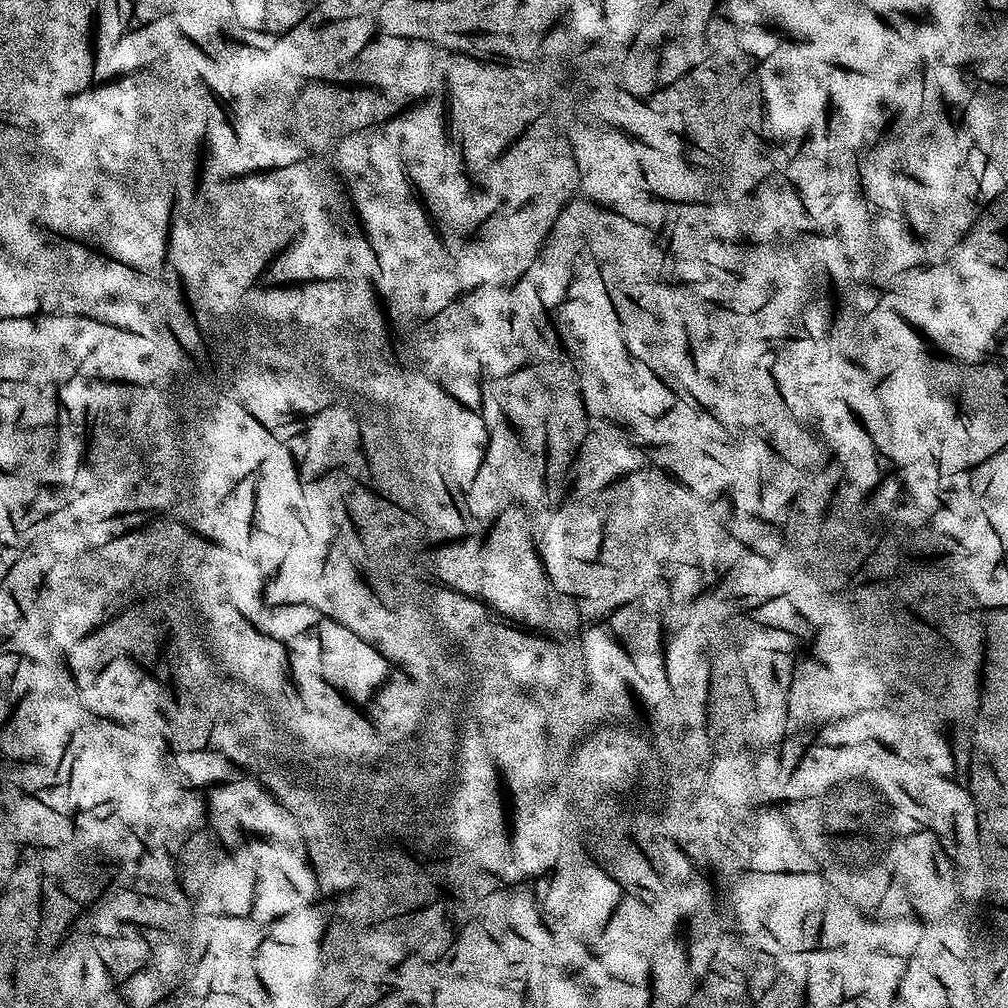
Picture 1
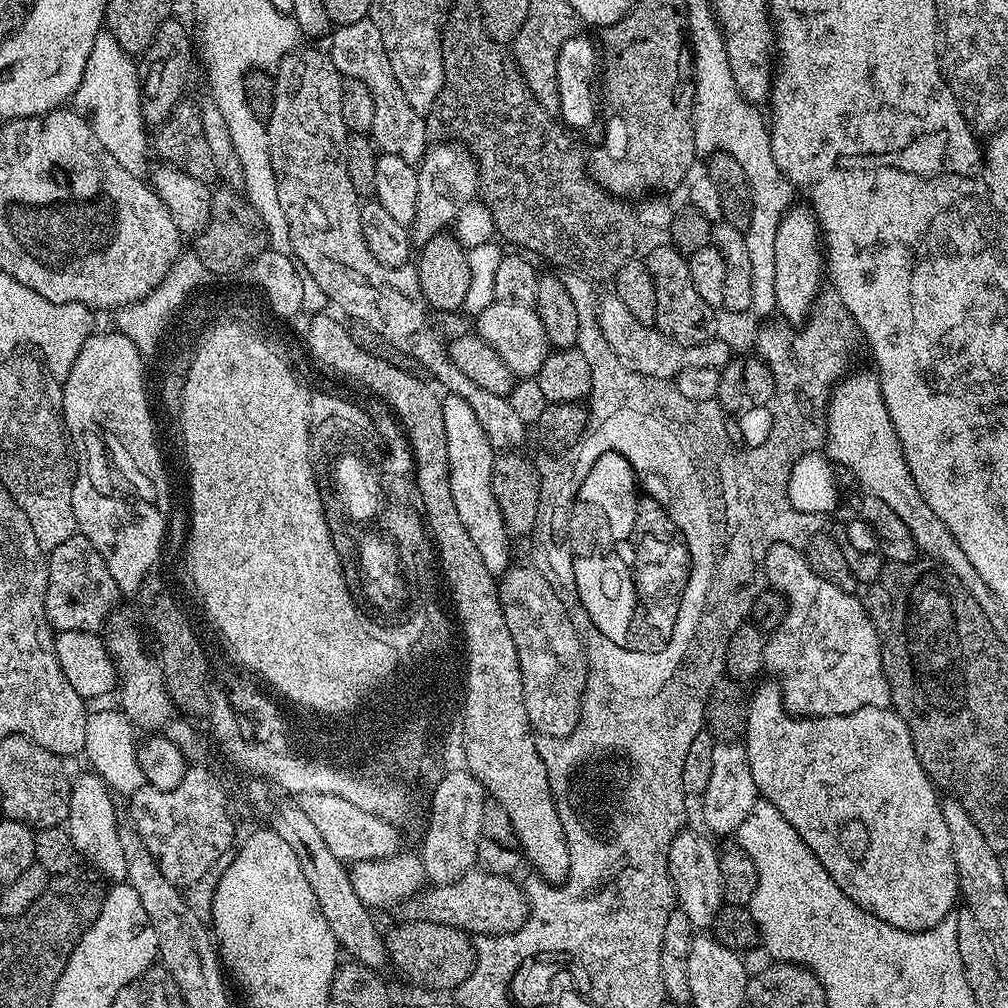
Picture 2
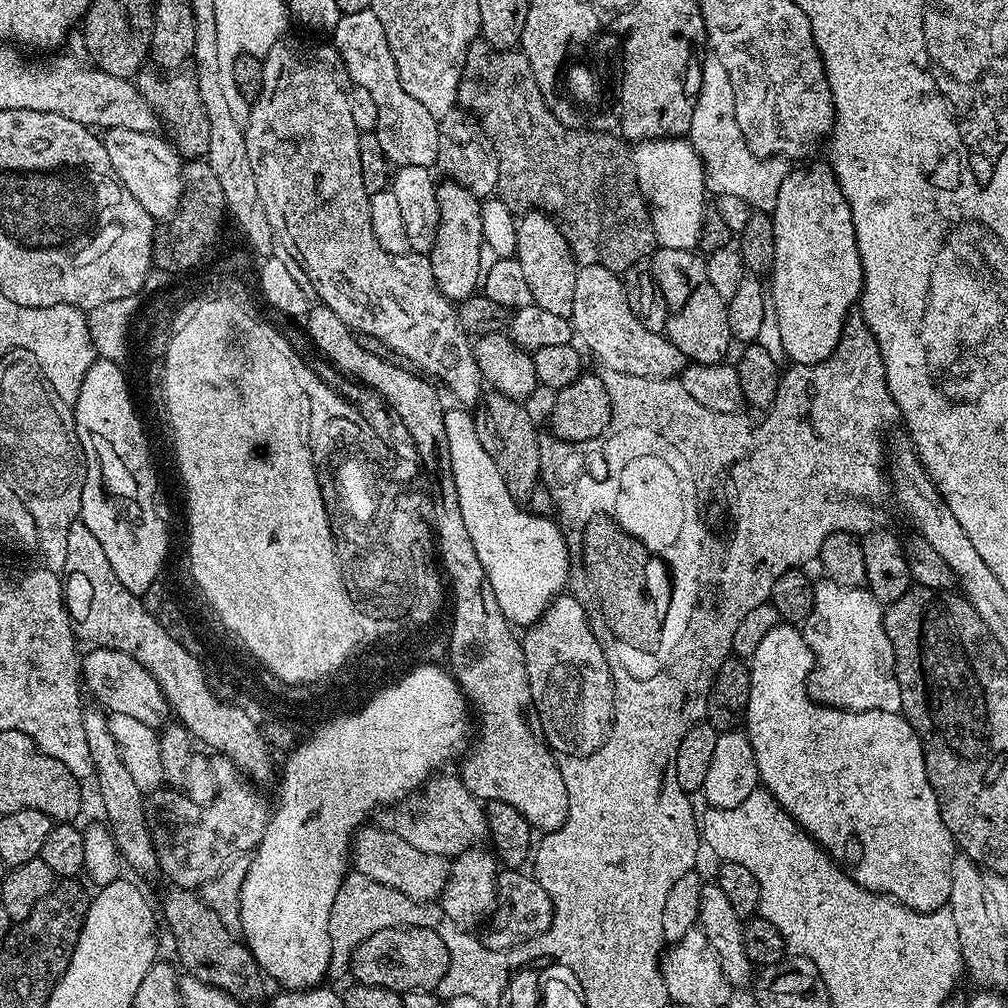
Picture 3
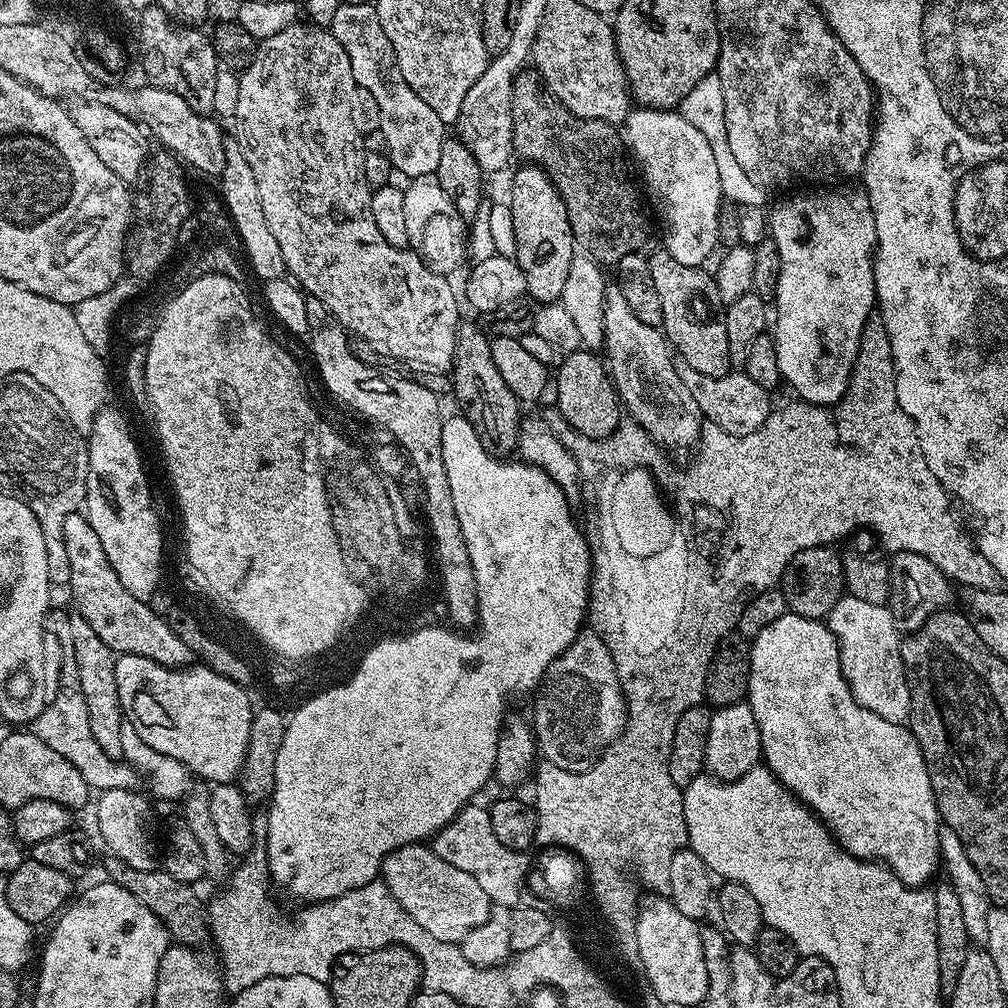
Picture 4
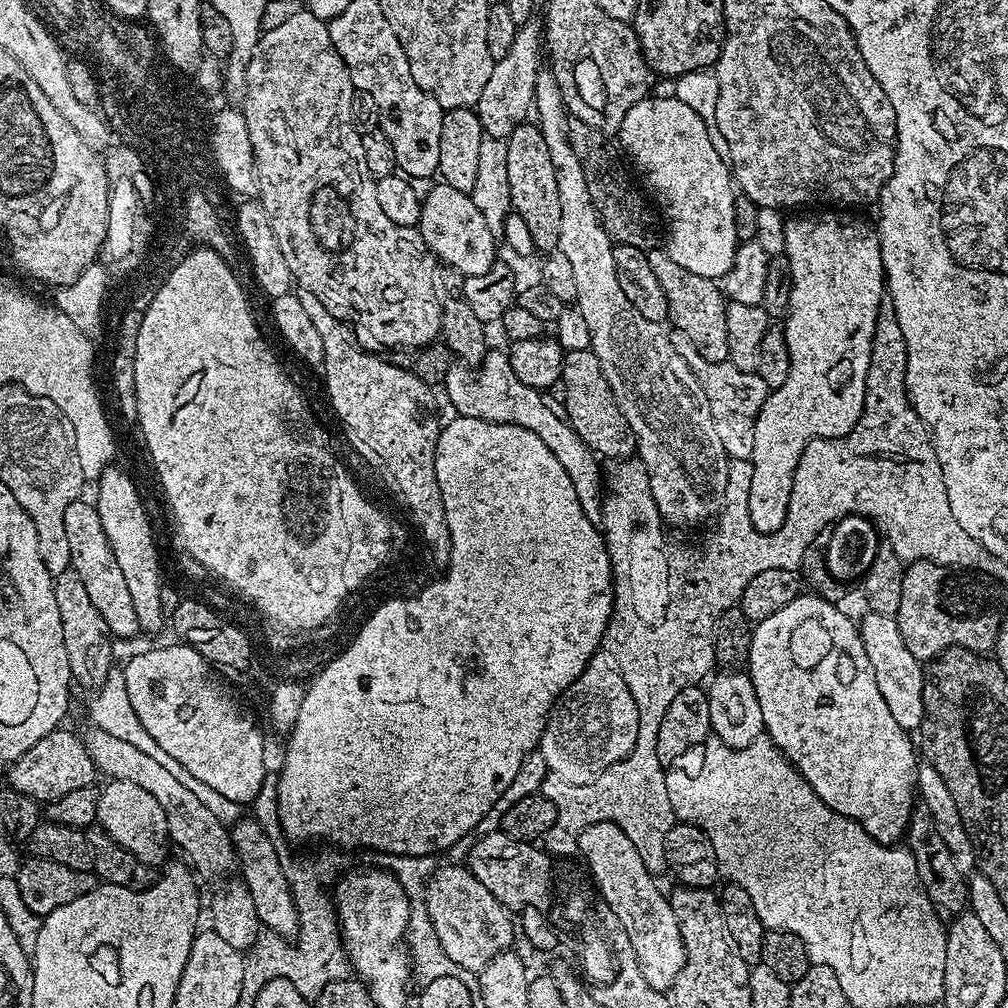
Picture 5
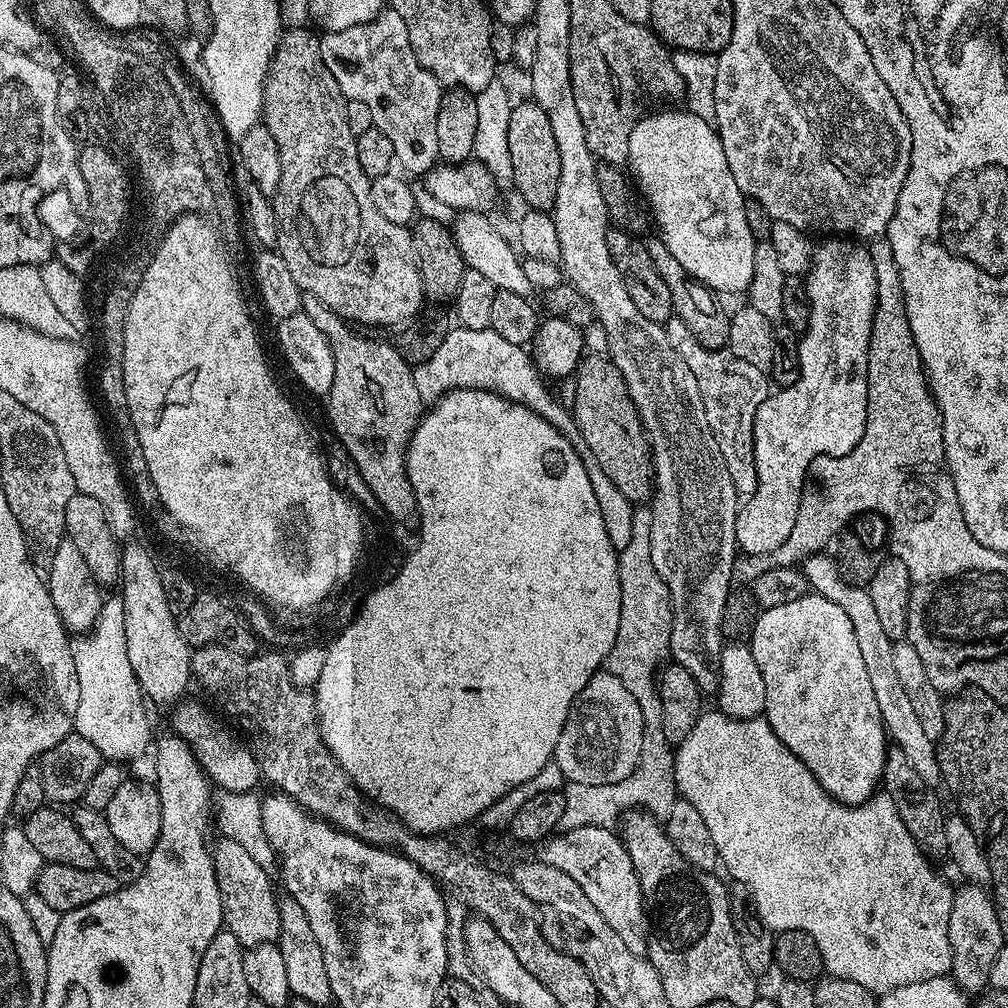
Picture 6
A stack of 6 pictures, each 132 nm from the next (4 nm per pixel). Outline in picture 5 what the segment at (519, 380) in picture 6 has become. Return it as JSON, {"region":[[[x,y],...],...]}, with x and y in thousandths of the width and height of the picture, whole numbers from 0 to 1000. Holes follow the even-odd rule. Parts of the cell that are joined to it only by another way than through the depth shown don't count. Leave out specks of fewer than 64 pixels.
{"region":[[[485,348],[479,359],[468,371],[467,364],[452,363],[445,368],[444,376],[440,378],[439,388],[444,388],[444,397],[453,406],[455,412],[482,417],[486,421],[509,421],[515,425],[526,427],[526,431],[532,431],[542,443],[558,458],[562,465],[562,471],[569,482],[569,490],[573,490],[573,498],[577,502],[577,510],[585,514],[589,521],[598,521],[599,506],[599,472],[597,460],[590,448],[573,435],[573,431],[563,416],[547,405],[540,398],[541,390],[534,385],[522,383],[520,379],[514,379],[514,371],[510,371],[510,363],[506,363],[503,348]]]}

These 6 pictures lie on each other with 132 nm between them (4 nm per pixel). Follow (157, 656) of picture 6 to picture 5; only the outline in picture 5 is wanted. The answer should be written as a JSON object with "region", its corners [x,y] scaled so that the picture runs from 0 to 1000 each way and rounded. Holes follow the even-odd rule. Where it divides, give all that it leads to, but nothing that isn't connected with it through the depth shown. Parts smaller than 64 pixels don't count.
{"region":[[[118,469],[102,472],[100,477],[93,480],[93,499],[97,514],[101,516],[101,526],[109,538],[109,546],[113,548],[113,555],[119,564],[123,563],[125,581],[133,596],[133,609],[137,609],[139,627],[159,629],[164,624],[159,620],[159,591],[155,591],[155,548],[151,544],[152,533],[148,532],[152,513],[143,505],[143,496],[133,476],[130,471],[118,472]]]}

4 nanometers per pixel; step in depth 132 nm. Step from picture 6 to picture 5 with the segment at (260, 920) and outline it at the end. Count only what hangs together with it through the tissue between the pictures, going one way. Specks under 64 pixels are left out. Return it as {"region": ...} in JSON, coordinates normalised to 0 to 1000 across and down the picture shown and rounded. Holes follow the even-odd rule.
{"region":[[[91,720],[88,723],[87,727],[82,728],[81,735],[83,743],[95,758],[96,767],[103,769],[104,766],[108,775],[124,774],[145,784],[164,805],[168,834],[174,840],[176,837],[190,852],[189,860],[195,866],[198,864],[202,869],[216,871],[233,862],[232,839],[227,831],[227,824],[199,791],[188,788],[188,784],[174,775],[157,756],[153,756],[153,752],[146,751],[139,744],[133,744],[133,740],[105,728],[99,722]]]}

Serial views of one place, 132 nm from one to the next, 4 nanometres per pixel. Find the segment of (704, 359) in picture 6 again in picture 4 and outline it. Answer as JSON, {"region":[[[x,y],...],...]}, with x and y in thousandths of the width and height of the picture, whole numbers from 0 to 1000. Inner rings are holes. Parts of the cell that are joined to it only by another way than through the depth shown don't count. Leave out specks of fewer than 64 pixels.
{"region":[[[677,356],[671,357],[671,366],[673,375],[681,379],[681,387],[685,387],[688,399],[692,399],[695,414],[701,420],[711,421],[720,427],[720,431],[748,431],[748,427],[752,427],[752,423],[756,423],[756,419],[760,419],[760,415],[768,408],[768,400],[762,394],[765,393],[763,386],[752,383],[752,379],[748,379],[748,375],[741,373],[737,367],[727,367],[716,375],[704,375],[704,371],[692,371],[685,359]]]}

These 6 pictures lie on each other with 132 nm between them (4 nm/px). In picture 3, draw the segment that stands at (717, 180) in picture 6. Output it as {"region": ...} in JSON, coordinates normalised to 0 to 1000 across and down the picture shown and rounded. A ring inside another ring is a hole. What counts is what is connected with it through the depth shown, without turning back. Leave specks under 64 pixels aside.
{"region":[[[682,138],[637,139],[626,148],[635,191],[642,197],[652,243],[665,248],[689,247],[698,219],[698,160]]]}

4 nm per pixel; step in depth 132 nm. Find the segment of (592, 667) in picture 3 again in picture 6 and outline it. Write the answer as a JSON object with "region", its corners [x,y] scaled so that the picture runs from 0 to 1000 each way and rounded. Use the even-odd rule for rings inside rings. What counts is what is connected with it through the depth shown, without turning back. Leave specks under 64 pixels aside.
{"region":[[[590,667],[565,700],[562,720],[558,720],[558,729],[551,738],[550,755],[557,761],[561,775],[569,778],[601,780],[617,776],[640,749],[639,722],[641,716],[629,688],[609,669]]]}

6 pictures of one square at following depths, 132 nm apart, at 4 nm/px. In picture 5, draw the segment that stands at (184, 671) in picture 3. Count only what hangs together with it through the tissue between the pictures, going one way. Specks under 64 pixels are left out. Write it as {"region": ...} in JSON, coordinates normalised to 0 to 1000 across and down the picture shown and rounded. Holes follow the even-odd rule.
{"region":[[[80,494],[69,498],[65,502],[65,534],[69,542],[70,566],[81,573],[81,581],[85,581],[85,589],[93,599],[93,605],[105,617],[107,626],[112,632],[136,630],[139,627],[137,609],[133,609],[133,596],[129,593],[129,584],[125,581],[125,573],[120,570],[117,558],[113,555],[113,548],[109,546],[109,538],[105,528],[101,526],[101,516],[97,514],[94,499],[85,498]]]}

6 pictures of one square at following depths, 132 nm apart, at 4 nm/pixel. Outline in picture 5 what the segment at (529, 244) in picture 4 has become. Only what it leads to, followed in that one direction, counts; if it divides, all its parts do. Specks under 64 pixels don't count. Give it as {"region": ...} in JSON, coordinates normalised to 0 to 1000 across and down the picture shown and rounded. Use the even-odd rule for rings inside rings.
{"region":[[[531,122],[515,123],[504,134],[502,140],[502,170],[506,177],[506,196],[508,209],[512,210],[532,241],[532,250],[547,252],[556,244],[556,229],[558,228],[558,200],[554,197],[554,177],[550,173],[550,161],[546,161],[546,149],[542,146],[542,137],[538,137],[538,129]]]}

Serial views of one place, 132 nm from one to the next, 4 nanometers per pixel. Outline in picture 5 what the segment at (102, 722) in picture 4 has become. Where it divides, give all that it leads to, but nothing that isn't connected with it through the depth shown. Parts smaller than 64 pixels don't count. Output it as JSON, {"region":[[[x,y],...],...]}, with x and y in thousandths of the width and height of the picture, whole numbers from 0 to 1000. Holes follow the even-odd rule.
{"region":[[[70,565],[63,567],[52,576],[54,593],[58,597],[58,610],[62,613],[62,637],[65,641],[65,653],[69,657],[71,674],[83,683],[98,685],[107,676],[107,670],[113,666],[111,659],[111,638],[113,632],[107,626],[105,617],[85,589],[85,581],[81,581],[81,573]]]}

